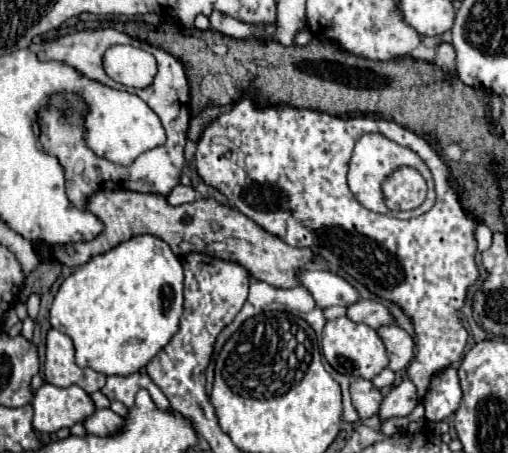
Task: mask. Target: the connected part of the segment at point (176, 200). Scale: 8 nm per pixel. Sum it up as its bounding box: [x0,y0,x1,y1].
[168,185,196,205]

